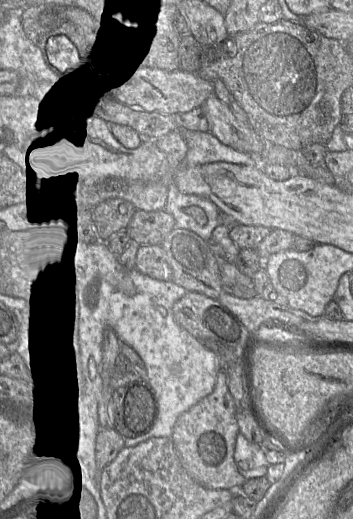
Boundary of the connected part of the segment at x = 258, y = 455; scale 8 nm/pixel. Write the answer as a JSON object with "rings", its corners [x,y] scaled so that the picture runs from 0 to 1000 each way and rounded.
{"rings":[[[680,832],[669,844],[663,886],[671,894],[686,886],[703,890],[705,906],[674,900],[674,908],[697,925],[754,917],[762,892],[737,855],[708,854]]]}

